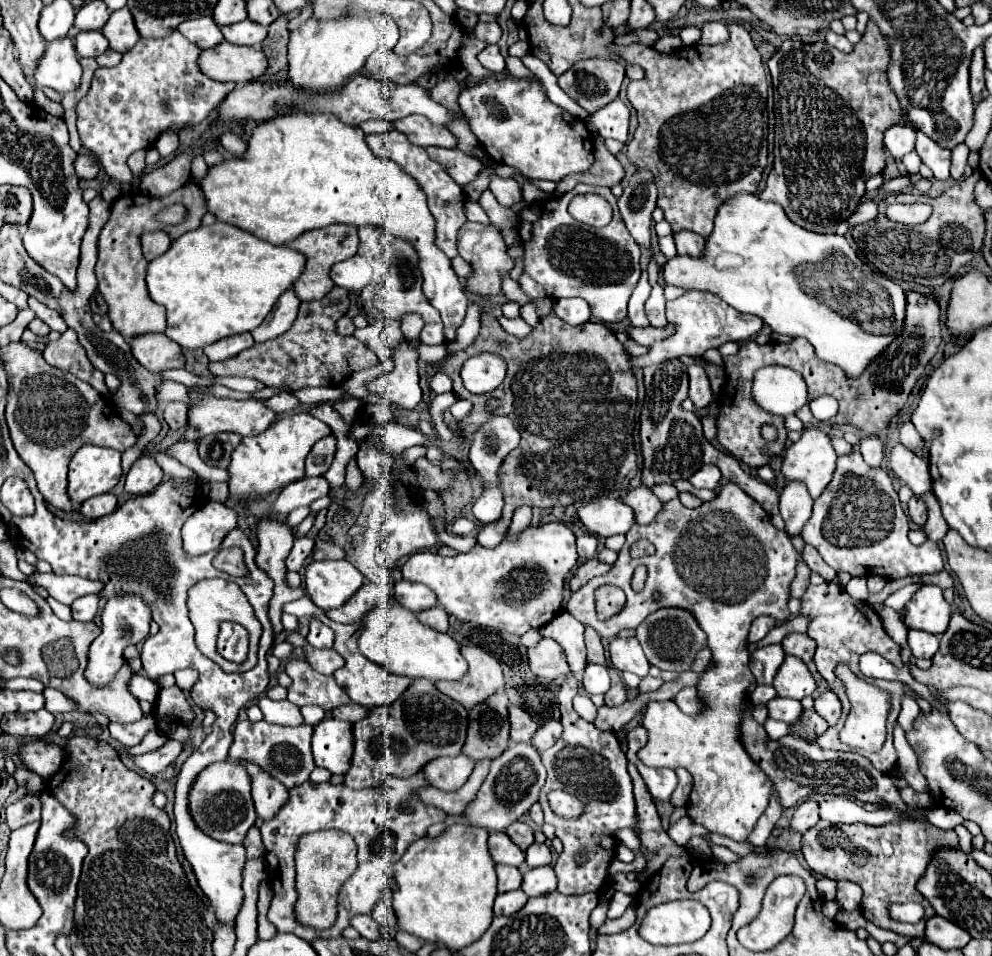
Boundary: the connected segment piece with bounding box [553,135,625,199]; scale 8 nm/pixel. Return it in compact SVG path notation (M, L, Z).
M595 135L595 165L591 171L581 175L567 175L557 183L557 189L553 191L553 197L565 195L569 189L573 189L577 183L593 183L593 185L619 185L625 176L625 171L615 155L609 153L605 147L605 139L601 135Z

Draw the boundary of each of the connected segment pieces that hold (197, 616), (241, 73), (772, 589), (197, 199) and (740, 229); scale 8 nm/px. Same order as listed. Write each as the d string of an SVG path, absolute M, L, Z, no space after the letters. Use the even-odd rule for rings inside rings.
M205 579L205 581L199 581L197 585L193 585L189 589L189 617L191 617L191 623L195 625L195 641L197 641L197 647L199 651L209 657L211 661L215 661L225 673L235 673L235 671L247 671L251 667L255 667L257 663L257 647L259 647L259 637L261 637L261 625L259 621L253 617L253 607L249 605L249 601L245 601L245 595L241 593L241 589L233 583L233 581L227 581L227 579ZM231 599L237 599L235 607L233 607L233 601ZM223 621L231 621L231 623L239 623L243 625L247 631L249 631L249 650L247 661L243 665L237 665L237 663L231 663L227 659L223 659L219 653L217 653L217 633L219 633L219 625Z
M227 41L201 51L197 63L209 79L223 83L233 81L235 85L255 81L267 69L265 55L259 47L237 47Z
M731 481L721 487L721 491L713 501L703 503L699 509L687 509L685 505L681 505L679 499L667 501L663 509L657 513L653 523L635 525L625 537L627 541L619 551L619 557L613 563L611 571L601 577L595 577L587 585L583 585L577 593L573 593L569 603L565 605L565 611L571 613L583 625L591 625L601 637L615 637L621 629L631 629L631 627L635 629L649 613L657 611L659 607L683 607L697 617L701 629L705 629L707 633L707 647L711 649L713 661L715 661L715 669L701 675L697 685L705 701L705 711L699 717L687 717L685 713L678 711L673 700L647 703L643 713L643 727L649 731L649 741L637 755L649 767L685 767L693 775L693 789L687 805L687 817L703 825L711 833L725 835L739 843L747 843L747 837L753 831L755 823L759 821L761 813L765 811L765 805L769 803L769 795L771 795L769 777L761 771L759 765L751 761L745 749L741 749L739 731L737 731L737 723L741 721L741 709L745 703L743 701L745 691L751 683L755 683L747 667L750 660L750 654L747 653L747 633L749 633L751 621L759 615L773 615L781 623L787 621L789 583L795 577L797 551L793 549L789 535L771 525L769 515L757 505L757 501L753 501L739 485ZM637 539L649 539L655 545L655 555L643 557L643 559L631 559L629 547ZM637 565L645 565L649 571L645 587L639 593L631 589L631 575ZM605 583L621 587L627 595L627 601L617 615L605 621L599 621L595 615L593 591ZM655 593L661 593L661 601L653 599Z
M187 185L171 193L169 197L145 197L143 193L125 193L111 205L111 217L105 223L101 235L99 235L99 259L97 259L97 281L99 281L99 293L103 295L107 303L107 315L113 323L113 329L119 331L125 339L133 339L145 333L163 333L167 329L167 317L165 309L161 305L153 303L147 295L145 285L145 259L141 255L139 237L147 231L157 231L171 227L173 237L183 235L185 231L197 229L199 221L205 213L203 197L197 185ZM169 205L183 205L187 209L185 219L179 225L165 225L157 221L157 215L167 209Z
M749 193L733 197L733 201L727 201L717 211L715 227L705 243L703 259L673 257L667 261L663 277L667 285L715 293L737 311L761 317L771 325L773 333L807 339L821 361L839 365L851 379L859 377L873 359L885 353L889 343L903 333L905 325L905 291L891 279L871 271L845 237L805 231L787 219L781 205L761 201Z

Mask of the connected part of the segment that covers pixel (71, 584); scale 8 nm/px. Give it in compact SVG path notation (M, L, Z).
M37 573L35 583L45 587L47 593L57 599L59 603L71 605L75 599L87 595L87 593L97 593L101 591L99 581L83 579L83 577L71 577L71 575L55 575L55 573Z

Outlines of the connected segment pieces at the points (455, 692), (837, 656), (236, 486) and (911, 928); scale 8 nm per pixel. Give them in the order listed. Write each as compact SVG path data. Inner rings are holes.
M477 645L461 647L461 655L469 663L467 673L457 681L437 681L437 689L461 703L465 709L477 705L477 701L485 701L489 693L503 689L503 669L501 663Z
M821 583L821 585L809 585L805 595L801 597L801 609L799 615L805 615L809 619L807 635L815 639L817 651L815 651L815 665L821 677L829 683L831 691L839 697L843 711L849 711L849 701L845 691L837 691L837 677L833 673L833 667L837 661L845 661L855 673L859 673L859 657L873 651L891 661L895 667L903 667L901 661L901 649L899 645L883 631L881 619L873 607L869 607L865 601L853 601L841 585L833 583Z
M295 413L281 417L265 433L257 437L245 437L233 451L229 465L229 497L263 497L271 491L279 491L287 483L305 477L305 457L315 445L315 441L331 435L329 425L317 421L309 413Z
M819 821L813 829L803 835L803 857L813 873L829 877L833 881L853 881L863 887L861 913L867 921L881 929L891 929L901 935L911 935L921 939L925 931L925 921L935 915L933 907L917 893L915 885L927 871L929 861L939 849L957 849L959 839L955 831L945 831L923 821L899 821L887 825L833 825ZM891 901L917 901L925 907L925 917L919 923L899 923L887 915L887 903Z

